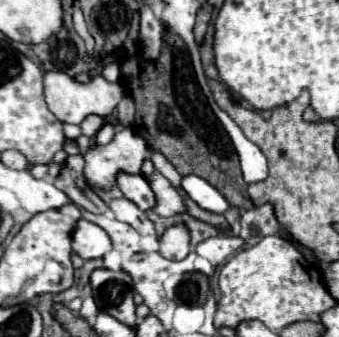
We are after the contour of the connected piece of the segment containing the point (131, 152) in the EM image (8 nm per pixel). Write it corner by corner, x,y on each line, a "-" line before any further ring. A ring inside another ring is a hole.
123,128
105,146
93,146
85,152
85,178
91,186
109,190
119,170
139,174
143,160
151,156
151,148
131,128

